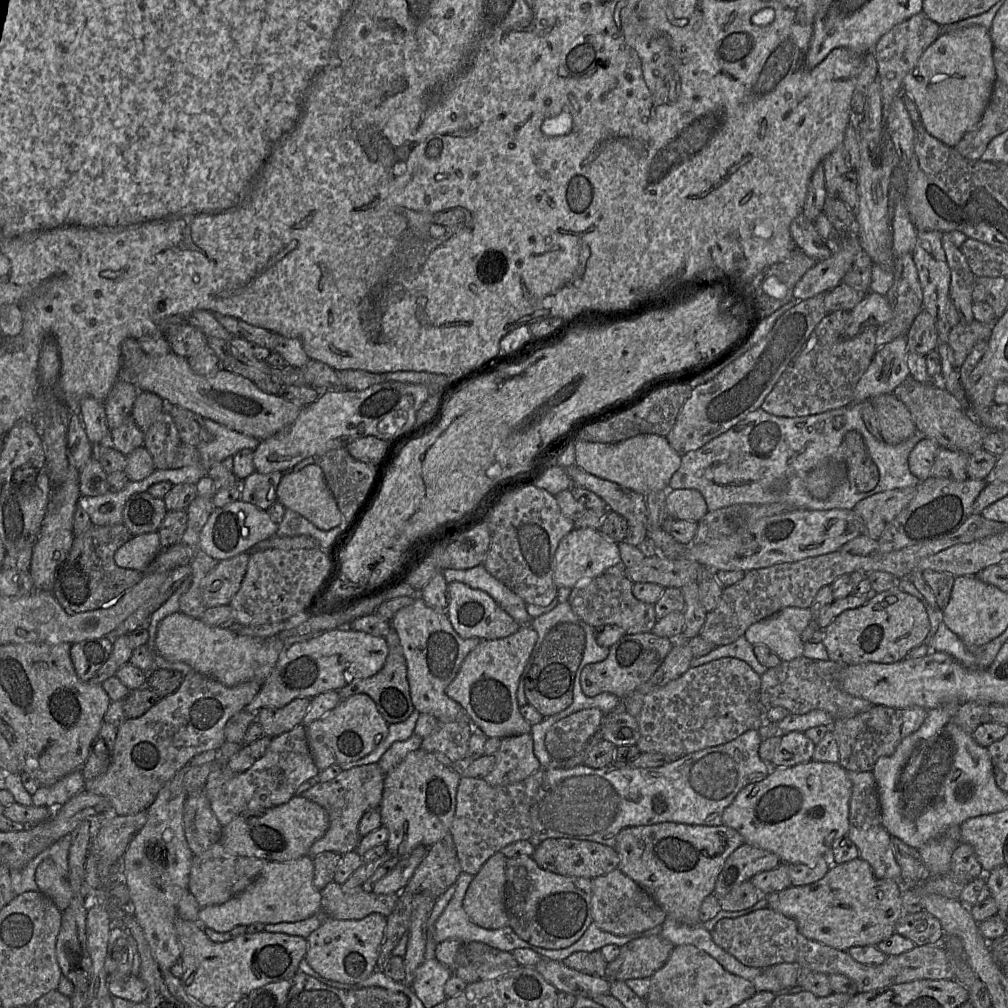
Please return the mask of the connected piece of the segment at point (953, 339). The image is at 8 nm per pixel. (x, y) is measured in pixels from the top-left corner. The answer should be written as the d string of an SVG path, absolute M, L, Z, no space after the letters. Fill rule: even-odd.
M973 320L970 323L958 323L950 331L948 345L953 351L955 365L961 367L974 345L984 339L989 340L993 324Z

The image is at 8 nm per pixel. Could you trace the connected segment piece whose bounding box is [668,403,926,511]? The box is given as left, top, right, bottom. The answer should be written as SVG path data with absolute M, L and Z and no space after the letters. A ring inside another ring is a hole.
M851 403L818 414L790 418L770 414L759 407L701 448L682 455L681 465L672 475L668 490L698 490L709 511L735 504L773 503L785 503L795 510L853 510L857 503L874 494L917 486L921 481L910 472L908 456L915 445L926 437L925 434L916 431L897 445L887 444L868 431L862 419L862 408L863 403ZM836 416L845 419L840 429L833 427ZM849 431L861 434L879 471L877 486L869 492L860 492L846 479L826 499L813 497L805 487L806 475L829 461L843 462L842 442Z

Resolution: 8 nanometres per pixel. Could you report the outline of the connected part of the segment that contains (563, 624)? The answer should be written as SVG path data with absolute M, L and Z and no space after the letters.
M568 601L559 603L553 610L532 619L530 626L537 632L538 638L529 660L532 656L536 656L543 643L545 634L551 633L554 630L572 628L573 635L579 636L579 639L583 639L587 643L582 661L576 672L571 705L553 716L544 718L535 725L531 725L530 734L533 738L533 752L542 768L545 769L542 783L530 808L532 835L528 841L534 847L537 847L546 839L571 839L597 842L615 848L616 837L624 828L652 825L661 822L720 826L723 824L722 814L724 809L733 802L740 790L749 784L763 780L770 773L770 765L759 756L758 751L762 739L758 729L754 728L747 730L730 742L699 750L657 768L637 768L629 764L614 763L603 768L590 768L585 765L564 768L562 763L553 761L547 752L545 747L546 733L554 723L577 711L598 708L603 714L608 714L618 705L620 699L614 694L603 692L594 697L588 697L584 694L580 684L582 669L587 664L605 660L609 654L609 648L597 644L595 639L596 628L583 622L572 611Z

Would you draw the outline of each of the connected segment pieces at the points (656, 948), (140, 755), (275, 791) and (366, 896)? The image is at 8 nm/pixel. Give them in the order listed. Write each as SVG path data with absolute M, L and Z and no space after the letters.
M661 935L633 939L621 946L616 959L608 963L605 978L624 982L650 978L666 963L674 948Z
M194 671L184 676L179 688L162 697L157 704L138 718L126 718L119 726L107 770L90 781L85 789L107 797L115 815L132 815L146 808L154 801L160 790L191 758L207 750L218 750L225 742L225 727L231 717L252 701L263 682L252 680L227 687L216 679Z
M303 724L271 738L265 753L242 773L234 773L226 764L214 763L203 790L222 828L243 812L271 808L288 802L297 795L299 786L318 775L320 770L311 756Z
M333 881L320 893L324 916L337 920L360 920L371 913L388 917L398 901L398 893L375 894L364 891L361 886L347 888Z

